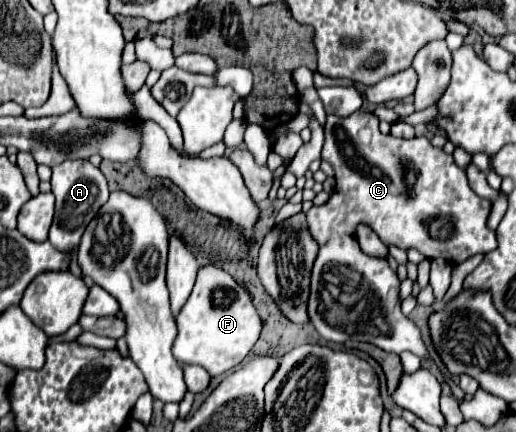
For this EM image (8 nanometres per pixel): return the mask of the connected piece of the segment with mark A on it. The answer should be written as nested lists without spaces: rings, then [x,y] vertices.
[[[66,160],[66,162],[52,168],[52,180],[50,182],[52,182],[52,192],[56,196],[56,214],[54,214],[54,222],[50,226],[50,238],[48,240],[56,250],[68,252],[72,256],[70,272],[74,276],[82,276],[80,266],[76,264],[76,258],[74,258],[74,250],[78,248],[78,242],[80,242],[84,228],[98,214],[100,206],[110,196],[106,178],[100,172],[100,168],[92,166],[88,160]]]

